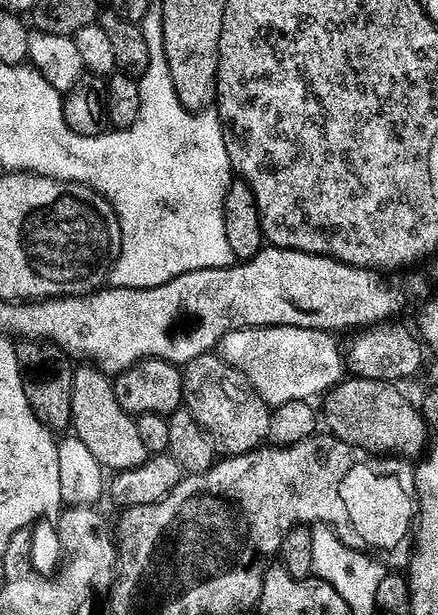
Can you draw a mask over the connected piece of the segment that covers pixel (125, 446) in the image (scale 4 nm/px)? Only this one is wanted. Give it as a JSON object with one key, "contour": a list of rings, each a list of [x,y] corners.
{"contour":[[[99,374],[96,375],[82,380],[81,383],[77,382],[74,387],[72,427],[75,438],[86,445],[86,449],[100,463],[101,468],[109,472],[112,470],[112,473],[139,471],[148,463],[150,456],[146,445],[142,445],[142,437],[136,428],[137,420],[127,415],[118,405],[115,386]]]}

